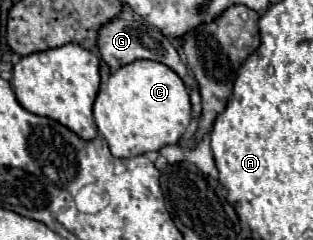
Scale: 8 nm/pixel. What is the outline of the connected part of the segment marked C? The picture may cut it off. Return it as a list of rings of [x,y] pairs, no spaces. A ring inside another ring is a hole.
[[[136,60],[116,70],[94,102],[94,122],[100,136],[108,142],[116,158],[134,158],[146,152],[158,152],[166,144],[178,144],[190,124],[190,96],[180,76],[168,66],[152,60]]]

